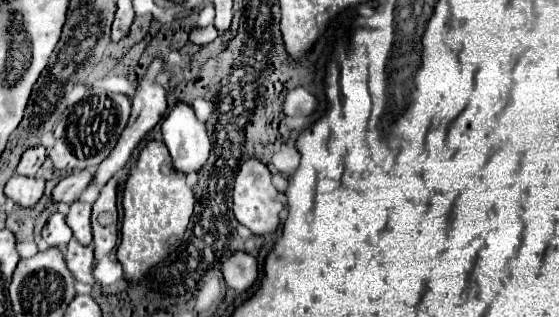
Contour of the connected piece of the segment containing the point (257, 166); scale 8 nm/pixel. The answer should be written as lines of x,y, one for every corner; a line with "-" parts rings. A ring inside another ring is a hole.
248,158
248,160
242,162
240,172
236,176
236,182
234,182
234,196
232,196
234,216
236,216
236,220
240,224
248,226
258,236
272,234
278,228
278,224
280,224
280,212
284,208
276,200
278,190
272,186
272,180
270,178
272,178
270,176
270,170
258,158

